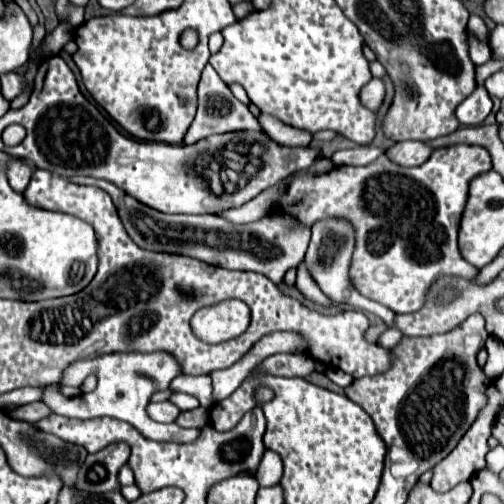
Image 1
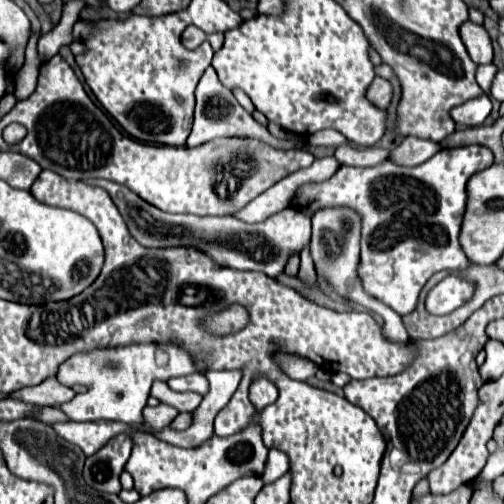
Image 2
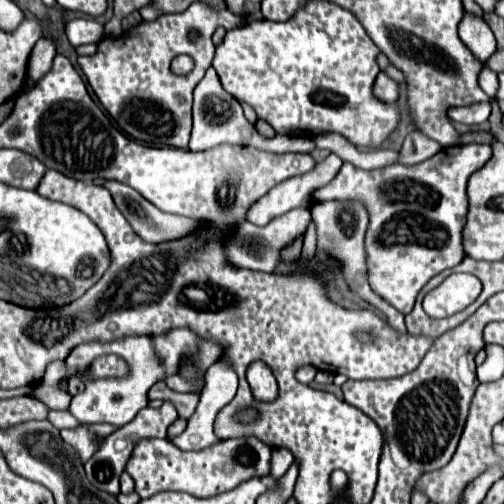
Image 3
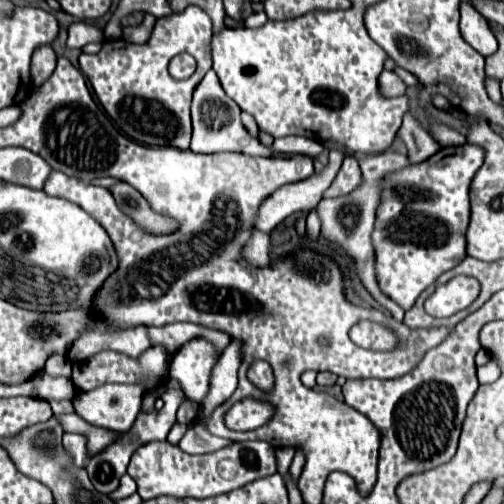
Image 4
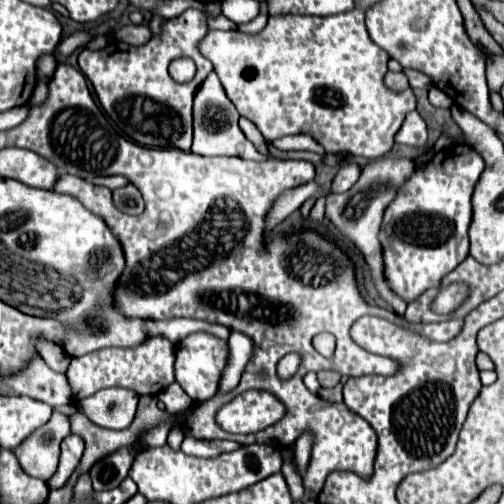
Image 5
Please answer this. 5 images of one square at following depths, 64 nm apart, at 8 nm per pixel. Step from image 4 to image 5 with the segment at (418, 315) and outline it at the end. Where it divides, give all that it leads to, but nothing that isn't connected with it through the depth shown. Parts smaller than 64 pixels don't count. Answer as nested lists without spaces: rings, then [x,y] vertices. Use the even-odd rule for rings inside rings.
[[[434,288],[420,294],[416,300],[412,300],[406,308],[406,320],[410,322],[436,322],[432,312],[432,300],[434,300]]]

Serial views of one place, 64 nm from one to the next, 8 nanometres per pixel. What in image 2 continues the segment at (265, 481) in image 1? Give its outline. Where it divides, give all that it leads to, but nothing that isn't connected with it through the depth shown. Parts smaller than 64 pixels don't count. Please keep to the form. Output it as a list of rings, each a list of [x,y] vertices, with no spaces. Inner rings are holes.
[[[270,449],[270,456],[268,456],[268,484],[278,480],[280,476],[284,476],[290,468],[290,460],[286,454],[278,452],[278,449]]]

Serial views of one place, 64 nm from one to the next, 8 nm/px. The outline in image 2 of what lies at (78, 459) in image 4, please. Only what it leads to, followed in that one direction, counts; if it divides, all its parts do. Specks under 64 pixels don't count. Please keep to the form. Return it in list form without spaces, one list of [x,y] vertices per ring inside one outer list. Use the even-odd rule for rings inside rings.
[[[98,420],[98,422],[66,422],[66,424],[54,424],[52,426],[66,442],[72,442],[82,448],[86,456],[92,456],[98,452],[108,440],[124,432],[128,424],[122,422],[110,422],[110,420]]]

